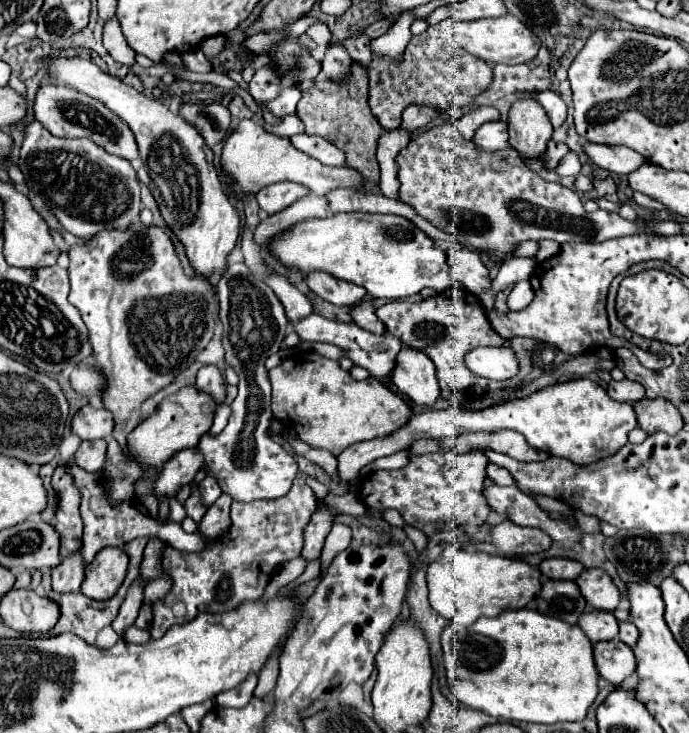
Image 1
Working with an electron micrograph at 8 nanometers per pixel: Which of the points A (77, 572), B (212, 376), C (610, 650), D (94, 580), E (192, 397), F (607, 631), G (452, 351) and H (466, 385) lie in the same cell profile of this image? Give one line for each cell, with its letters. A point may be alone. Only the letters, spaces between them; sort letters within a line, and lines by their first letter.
A
B
C
D
E
F
G H

